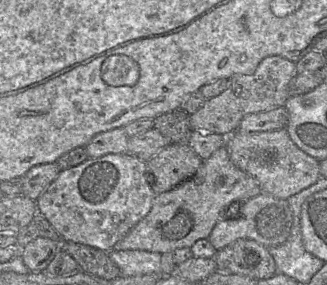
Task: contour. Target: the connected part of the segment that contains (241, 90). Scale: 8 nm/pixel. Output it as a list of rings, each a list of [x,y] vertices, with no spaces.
[[[278,55],[265,57],[252,74],[234,75],[226,90],[206,99],[201,108],[189,116],[192,130],[229,136],[238,130],[245,116],[284,107],[289,97],[289,85],[297,74],[293,61]]]

